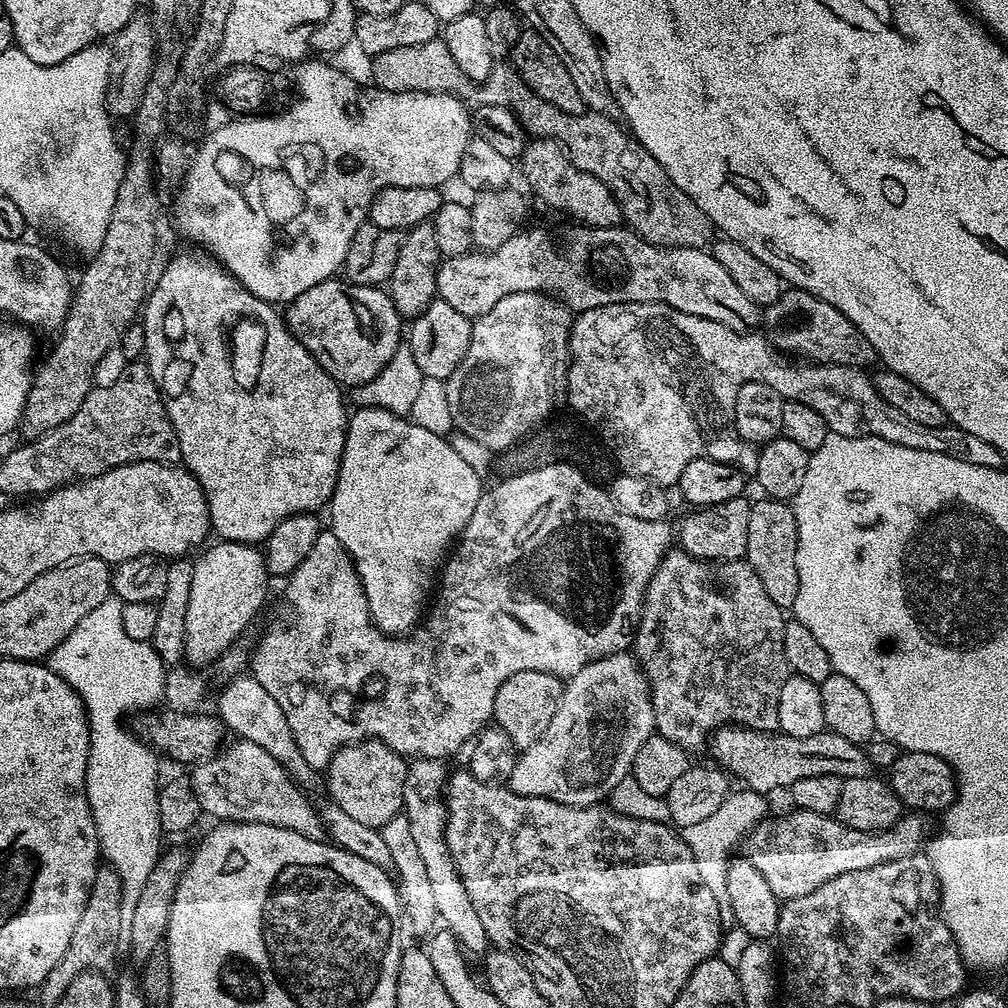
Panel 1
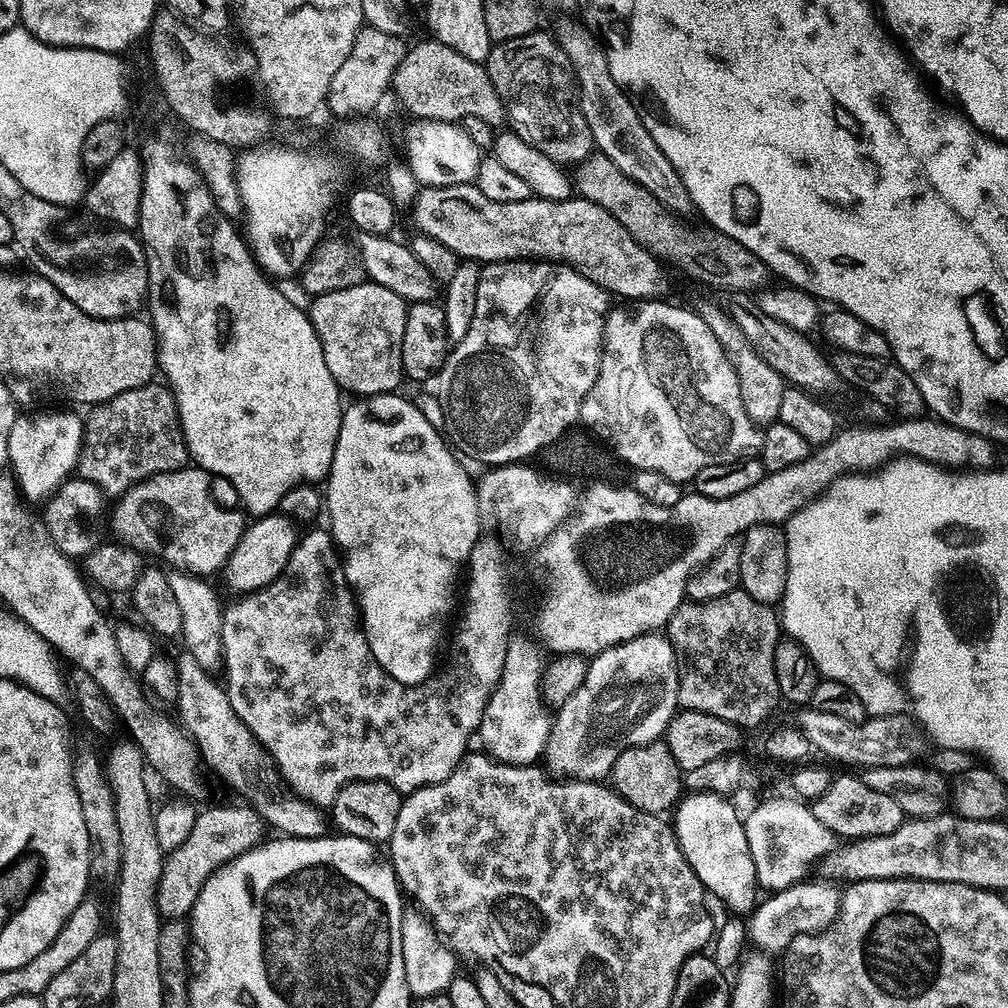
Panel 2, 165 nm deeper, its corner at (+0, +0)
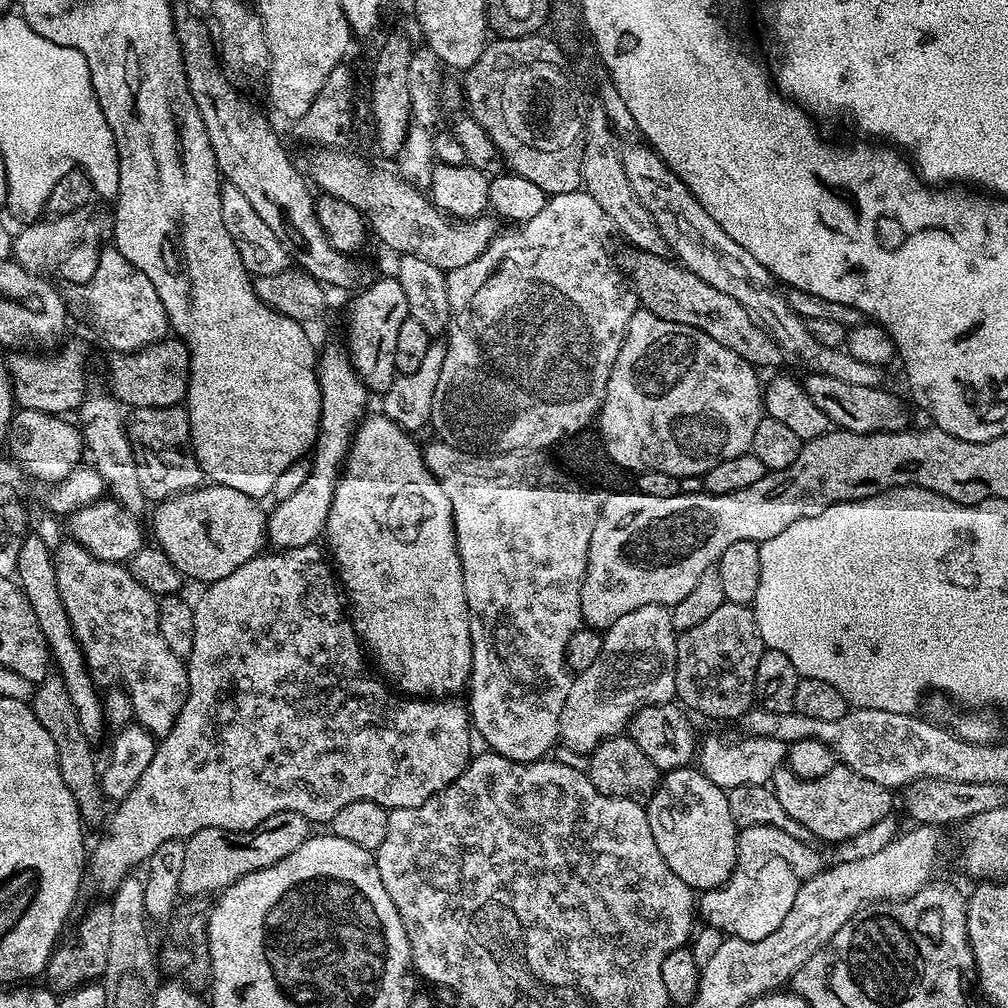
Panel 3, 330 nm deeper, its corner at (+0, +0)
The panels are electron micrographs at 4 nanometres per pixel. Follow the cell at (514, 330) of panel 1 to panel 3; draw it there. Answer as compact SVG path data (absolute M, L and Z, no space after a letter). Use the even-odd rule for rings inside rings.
M583 190L548 196L546 206L530 222L513 227L513 232L501 231L492 237L488 248L474 258L466 266L462 266L454 276L454 308L452 318L446 329L446 360L442 363L437 390L434 392L430 428L437 432L439 439L455 448L463 448L466 452L491 454L494 452L518 452L521 450L548 450L551 444L559 445L565 438L576 435L587 429L588 424L597 419L600 403L606 394L606 382L610 378L610 370L618 358L618 350L624 341L626 326L630 318L638 310L636 293L626 283L626 277L618 267L618 260L612 257L608 249L608 235L614 229L608 223L606 214L602 214L602 206L590 198Z

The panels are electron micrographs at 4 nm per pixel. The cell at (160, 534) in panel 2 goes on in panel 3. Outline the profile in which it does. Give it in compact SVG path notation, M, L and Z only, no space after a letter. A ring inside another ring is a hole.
M205 483L189 492L180 492L168 500L159 501L155 505L156 513L152 516L152 528L156 531L155 543L174 562L181 577L201 580L207 586L226 578L226 574L234 574L238 566L253 560L265 547L268 534L268 512L255 496L242 494L242 490L230 490L230 486Z

